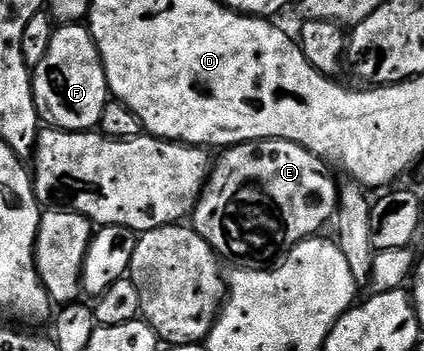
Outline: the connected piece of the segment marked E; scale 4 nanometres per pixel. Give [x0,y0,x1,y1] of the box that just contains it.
[192,140,339,269]

